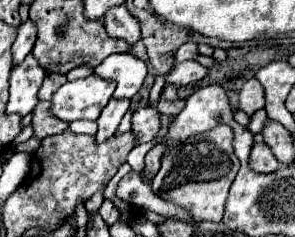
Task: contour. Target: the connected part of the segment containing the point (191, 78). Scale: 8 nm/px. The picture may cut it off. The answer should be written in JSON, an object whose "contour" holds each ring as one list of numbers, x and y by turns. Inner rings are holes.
{"contour":[[183,61,175,65,167,74,164,88,167,85,175,85,176,87,185,87,185,85,193,85,197,81,201,81,205,75,209,73,207,67,201,67,197,61]]}

